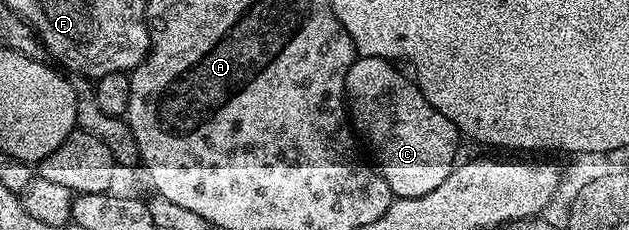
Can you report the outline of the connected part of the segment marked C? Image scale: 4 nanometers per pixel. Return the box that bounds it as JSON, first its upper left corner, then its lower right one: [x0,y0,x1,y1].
[345,58,459,199]

